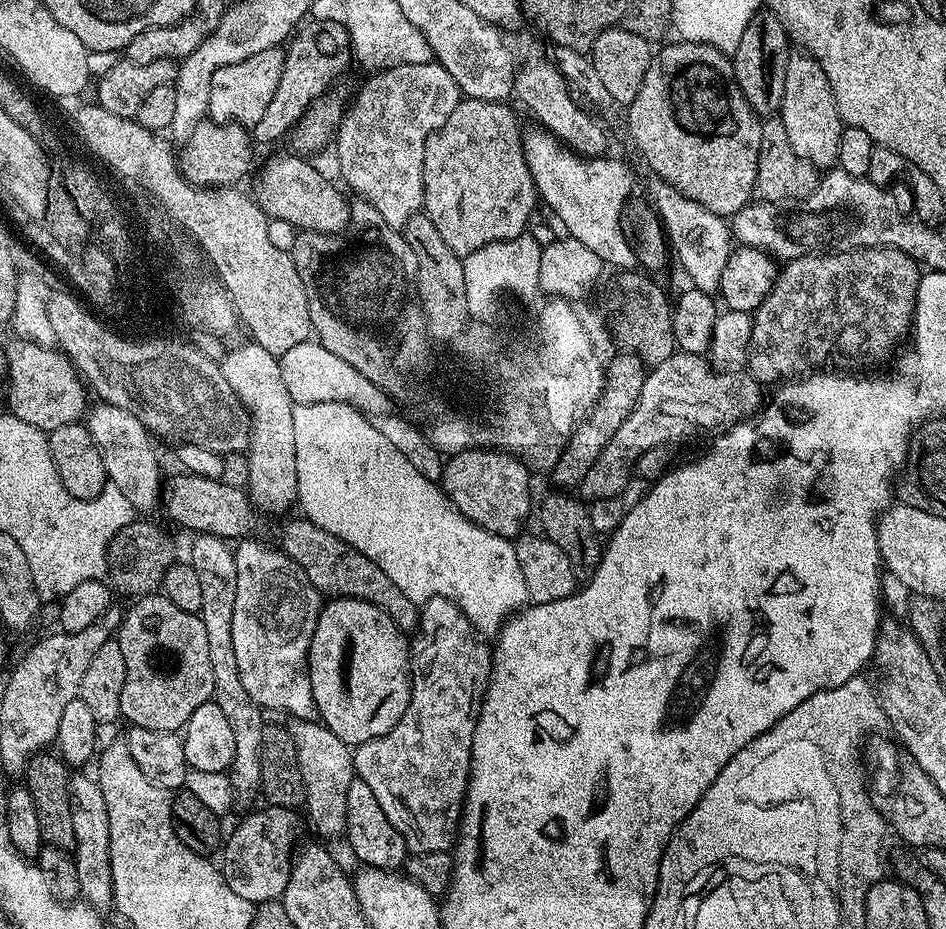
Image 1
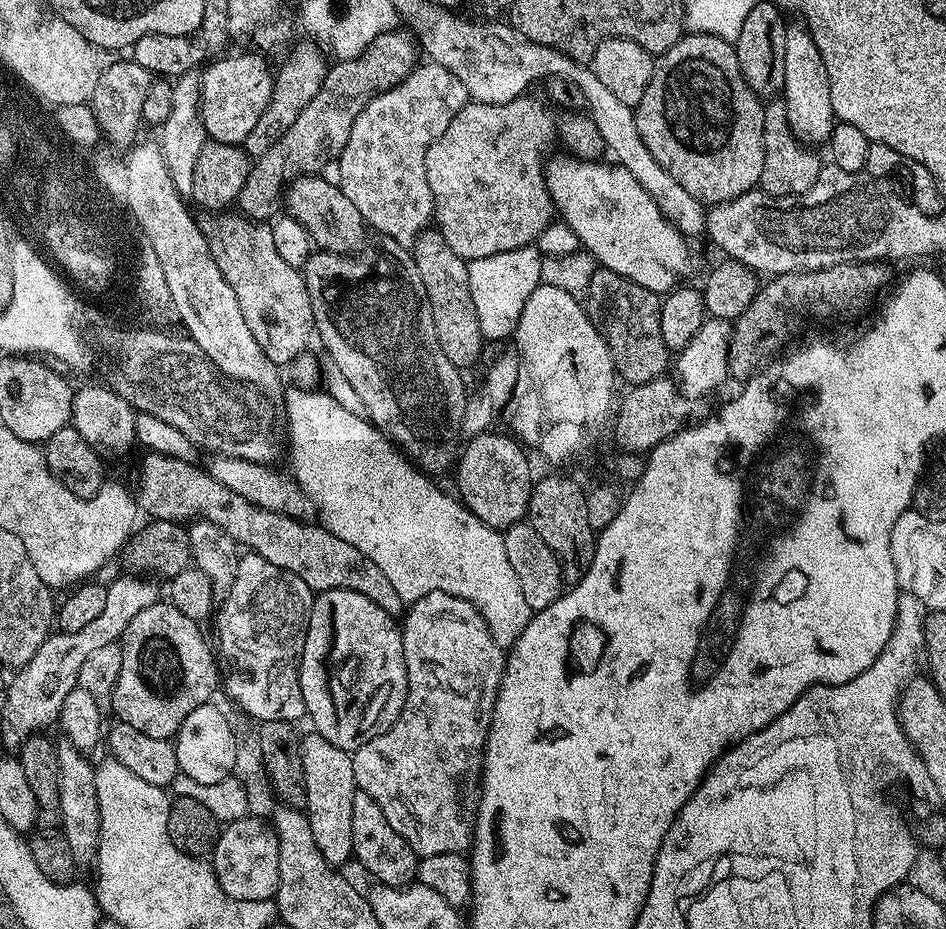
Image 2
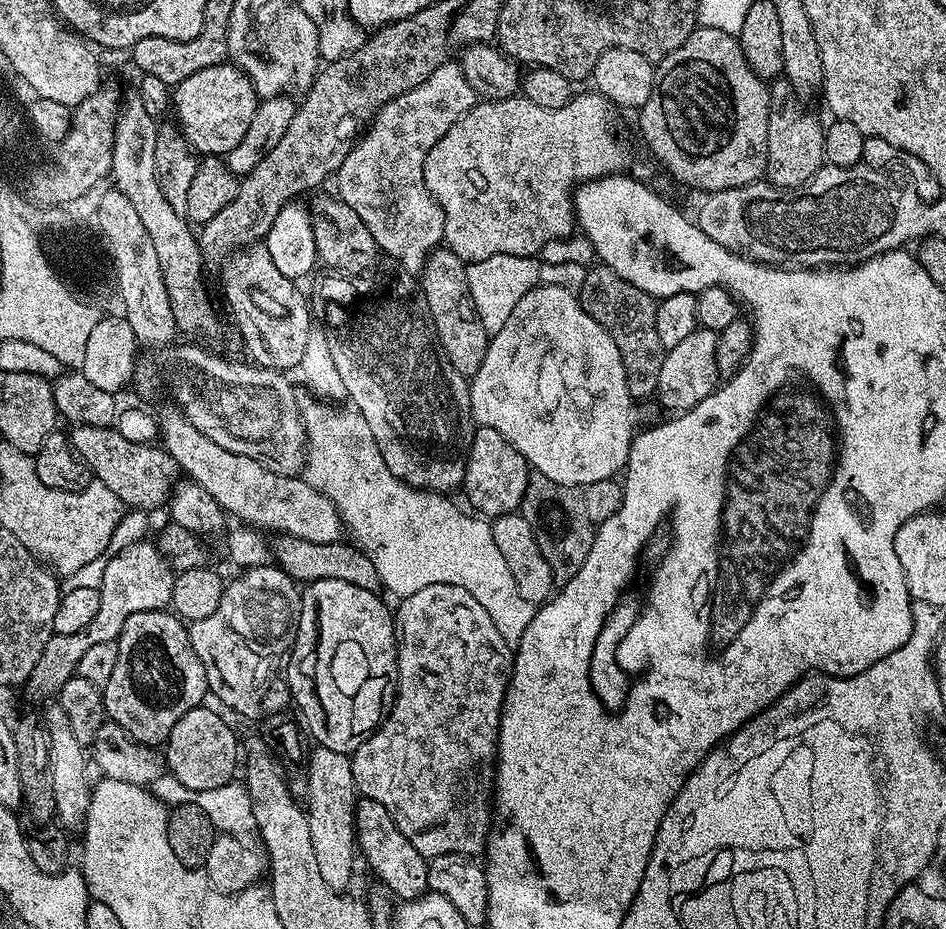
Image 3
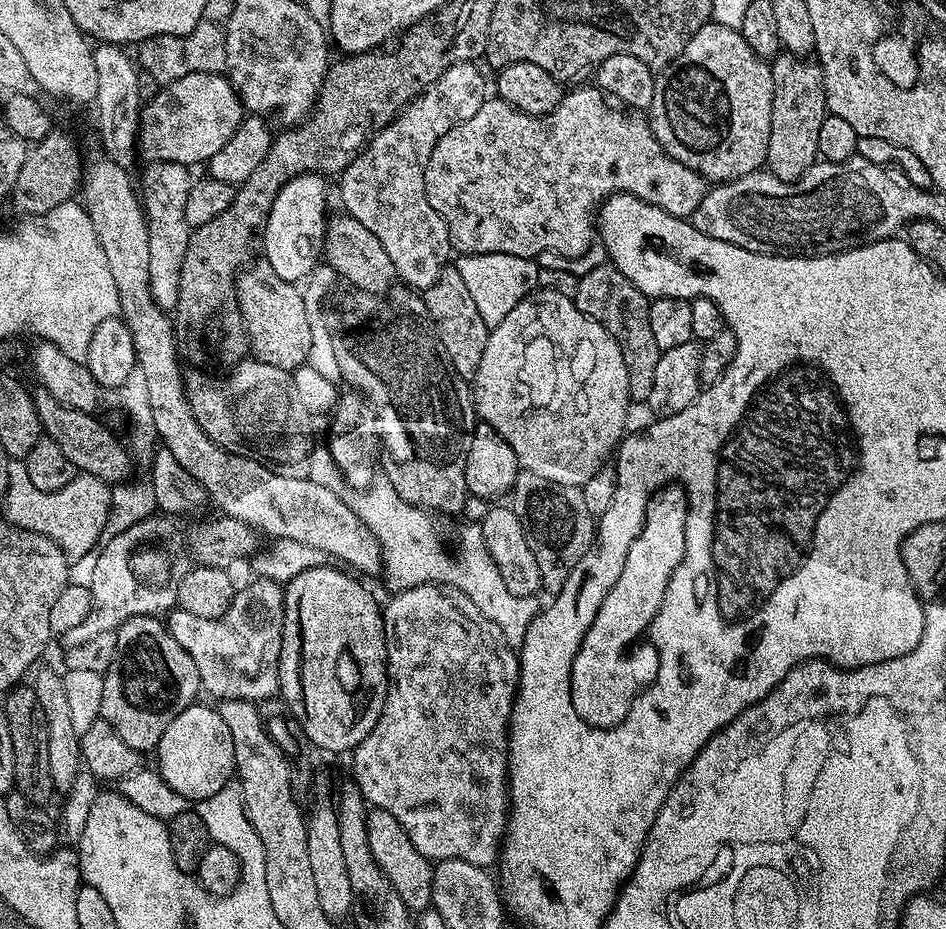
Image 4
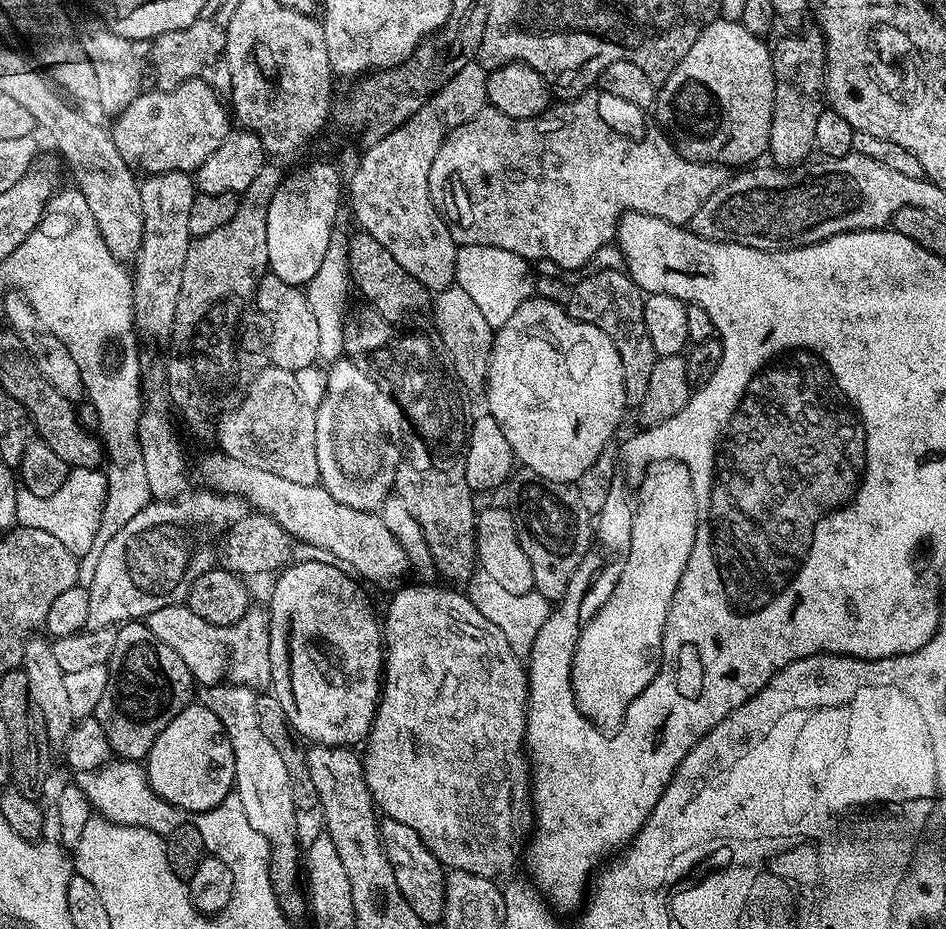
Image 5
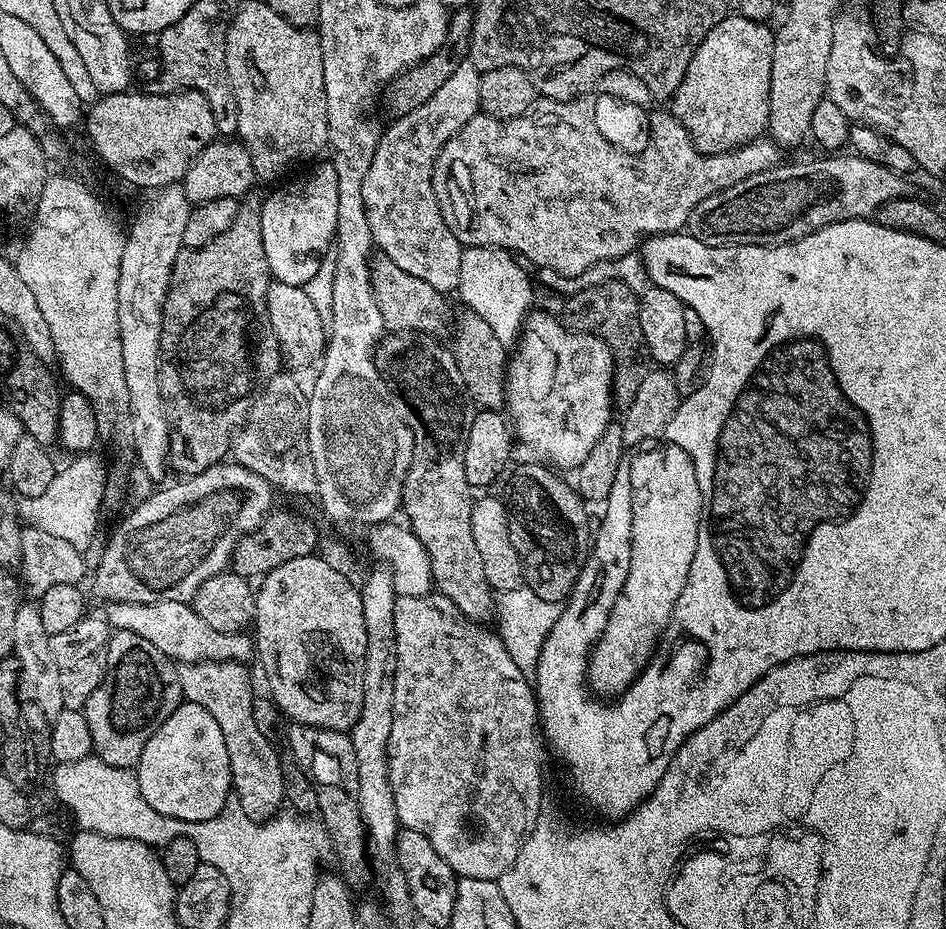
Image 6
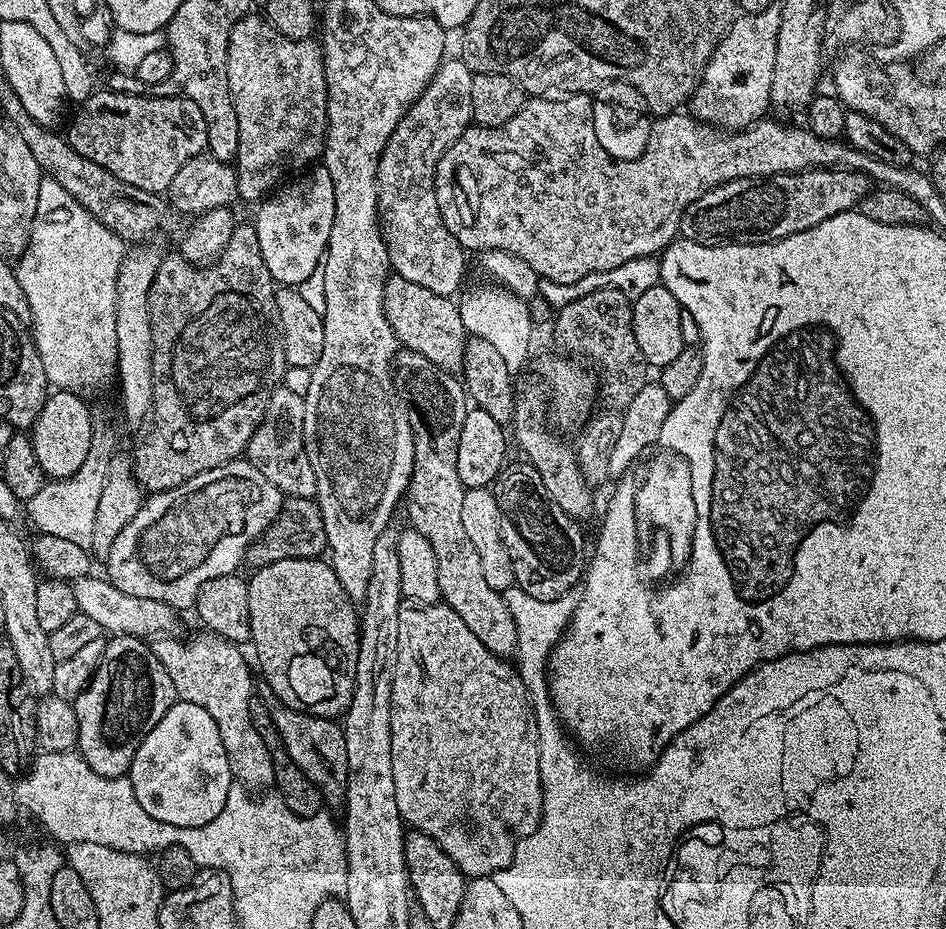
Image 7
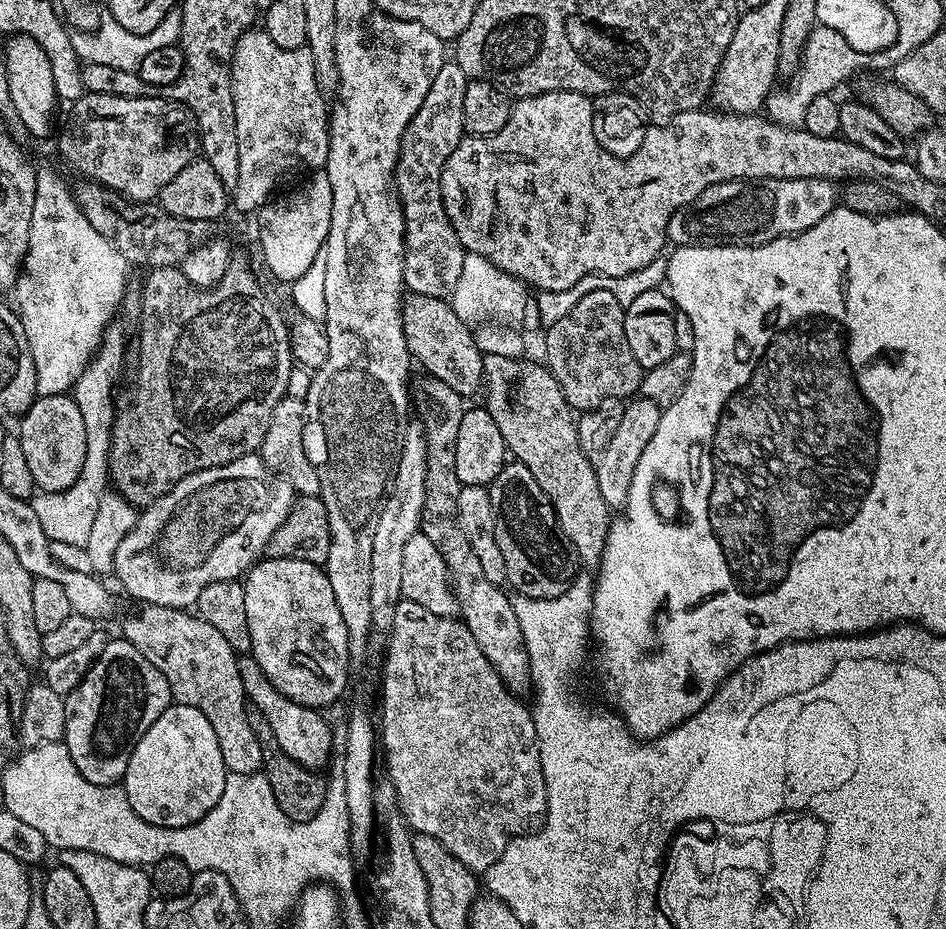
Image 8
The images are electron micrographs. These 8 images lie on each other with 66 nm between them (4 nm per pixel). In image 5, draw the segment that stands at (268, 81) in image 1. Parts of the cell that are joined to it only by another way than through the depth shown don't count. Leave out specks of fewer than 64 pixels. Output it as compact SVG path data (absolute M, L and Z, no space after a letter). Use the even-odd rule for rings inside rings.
M187 80L169 92L151 91L141 91L140 96L134 98L134 102L130 102L130 106L126 106L126 110L122 110L111 121L110 135L114 146L118 148L118 154L122 154L124 161L140 174L157 176L160 172L195 173L196 168L202 166L202 162L206 162L206 158L210 158L218 146L222 146L230 131L230 112L225 101L223 104L217 92L201 80Z

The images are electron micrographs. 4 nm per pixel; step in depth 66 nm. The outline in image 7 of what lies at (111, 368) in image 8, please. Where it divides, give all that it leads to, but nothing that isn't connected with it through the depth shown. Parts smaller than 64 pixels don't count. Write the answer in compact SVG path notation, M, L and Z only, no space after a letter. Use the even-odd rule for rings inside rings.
M97 423L93 430L93 440L90 452L86 456L81 469L70 477L53 479L45 483L34 498L26 502L26 516L32 519L32 524L40 534L54 534L54 538L67 538L77 546L88 548L94 527L94 516L97 513L98 500L106 486L107 467L110 460L118 452L116 432L108 424Z

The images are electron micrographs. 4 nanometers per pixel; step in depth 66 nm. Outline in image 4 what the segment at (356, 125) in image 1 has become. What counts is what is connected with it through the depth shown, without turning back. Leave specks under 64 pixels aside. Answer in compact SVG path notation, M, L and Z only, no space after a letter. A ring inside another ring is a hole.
M475 63L450 66L446 74L438 77L417 100L411 100L384 129L376 133L338 177L343 211L358 218L358 222L362 222L362 226L382 242L382 250L390 254L397 277L413 290L434 286L441 270L449 267L448 255L454 252L446 222L426 198L426 166L442 134L470 118L478 111L478 106L482 106L486 98L484 76L476 67Z

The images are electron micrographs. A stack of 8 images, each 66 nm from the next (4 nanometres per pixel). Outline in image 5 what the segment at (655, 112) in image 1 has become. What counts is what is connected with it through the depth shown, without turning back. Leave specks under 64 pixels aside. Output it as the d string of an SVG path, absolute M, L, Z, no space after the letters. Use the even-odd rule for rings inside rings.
M711 20L702 34L694 38L694 46L686 50L682 62L678 62L659 85L654 105L655 123L687 160L722 164L729 170L736 170L741 166L755 165L759 161L756 159L767 153L774 110L774 66L771 47L764 43L765 37L750 34L739 20Z

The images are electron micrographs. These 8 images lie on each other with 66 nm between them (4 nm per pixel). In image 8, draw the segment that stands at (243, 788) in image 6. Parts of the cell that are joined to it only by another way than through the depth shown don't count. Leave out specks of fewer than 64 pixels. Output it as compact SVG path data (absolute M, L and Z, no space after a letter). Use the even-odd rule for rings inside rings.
M149 604L139 610L125 618L123 639L129 640L134 650L142 650L146 662L162 670L175 703L194 706L206 714L229 772L260 772L264 751L258 738L254 738L254 730L250 730L242 678L238 674L238 654L230 642L199 614L183 608Z

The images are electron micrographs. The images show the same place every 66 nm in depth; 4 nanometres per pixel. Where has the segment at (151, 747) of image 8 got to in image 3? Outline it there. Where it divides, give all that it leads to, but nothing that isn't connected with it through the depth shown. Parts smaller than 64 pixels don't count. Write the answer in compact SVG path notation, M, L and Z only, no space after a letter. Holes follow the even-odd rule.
M201 706L182 714L178 726L170 730L166 741L166 768L174 778L194 791L214 790L228 784L238 772L236 736L232 728L209 706Z

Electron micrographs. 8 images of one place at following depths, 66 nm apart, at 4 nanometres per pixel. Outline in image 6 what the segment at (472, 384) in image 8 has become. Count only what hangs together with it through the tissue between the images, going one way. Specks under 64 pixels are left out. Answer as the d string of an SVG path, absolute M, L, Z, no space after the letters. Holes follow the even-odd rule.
M383 254L373 255L370 261L370 282L374 302L382 313L385 329L391 332L425 332L425 337L436 338L439 332L447 333L450 328L450 312L445 293L434 290L434 286L422 282L422 278L414 278L414 274L406 274L395 262Z

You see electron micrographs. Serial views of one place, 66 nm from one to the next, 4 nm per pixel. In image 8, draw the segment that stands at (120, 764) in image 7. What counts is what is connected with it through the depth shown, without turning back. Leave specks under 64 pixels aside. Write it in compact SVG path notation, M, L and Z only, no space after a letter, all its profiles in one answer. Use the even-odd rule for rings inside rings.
M123 638L109 639L100 657L90 666L90 670L82 678L80 685L70 695L64 697L64 738L62 743L69 751L78 774L86 778L86 782L96 784L113 784L123 781L126 766L130 762L130 754L134 746L154 726L156 719L173 703L172 691L158 666L146 662L146 654L142 650L134 650L129 640Z

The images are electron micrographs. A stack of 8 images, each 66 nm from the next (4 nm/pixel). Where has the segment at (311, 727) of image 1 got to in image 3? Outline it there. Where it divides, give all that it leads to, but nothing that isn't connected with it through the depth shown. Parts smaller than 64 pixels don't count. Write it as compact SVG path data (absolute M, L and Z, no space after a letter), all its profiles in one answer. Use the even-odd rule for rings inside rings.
M313 747L313 752L306 760L308 770L308 794L306 811L310 822L310 843L314 846L314 859L318 862L318 870L330 890L343 893L344 888L352 880L352 871L358 864L356 847L356 802L358 793L352 761L349 753Z

